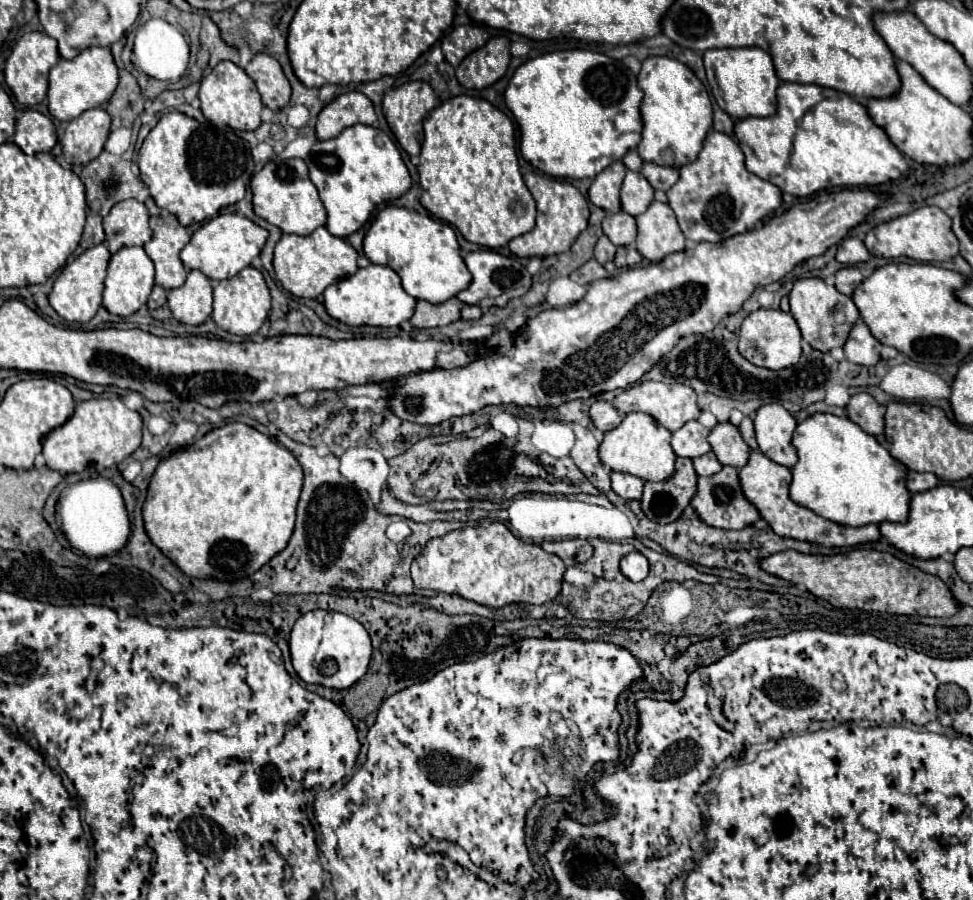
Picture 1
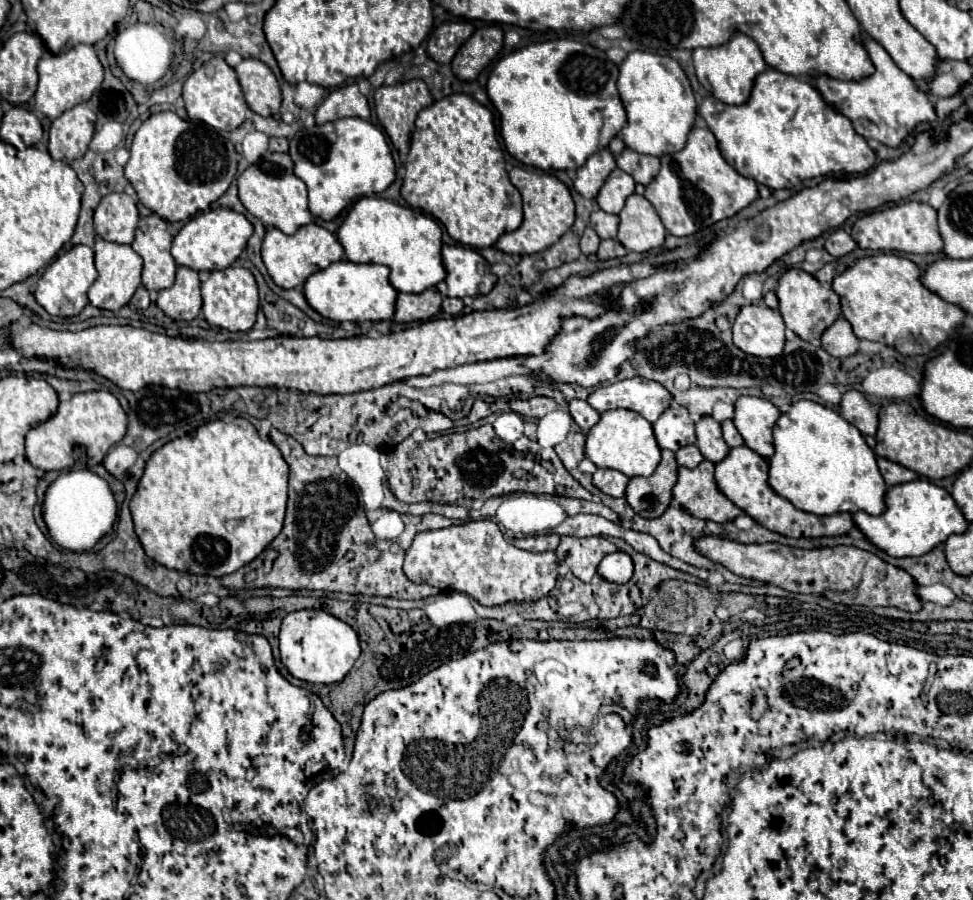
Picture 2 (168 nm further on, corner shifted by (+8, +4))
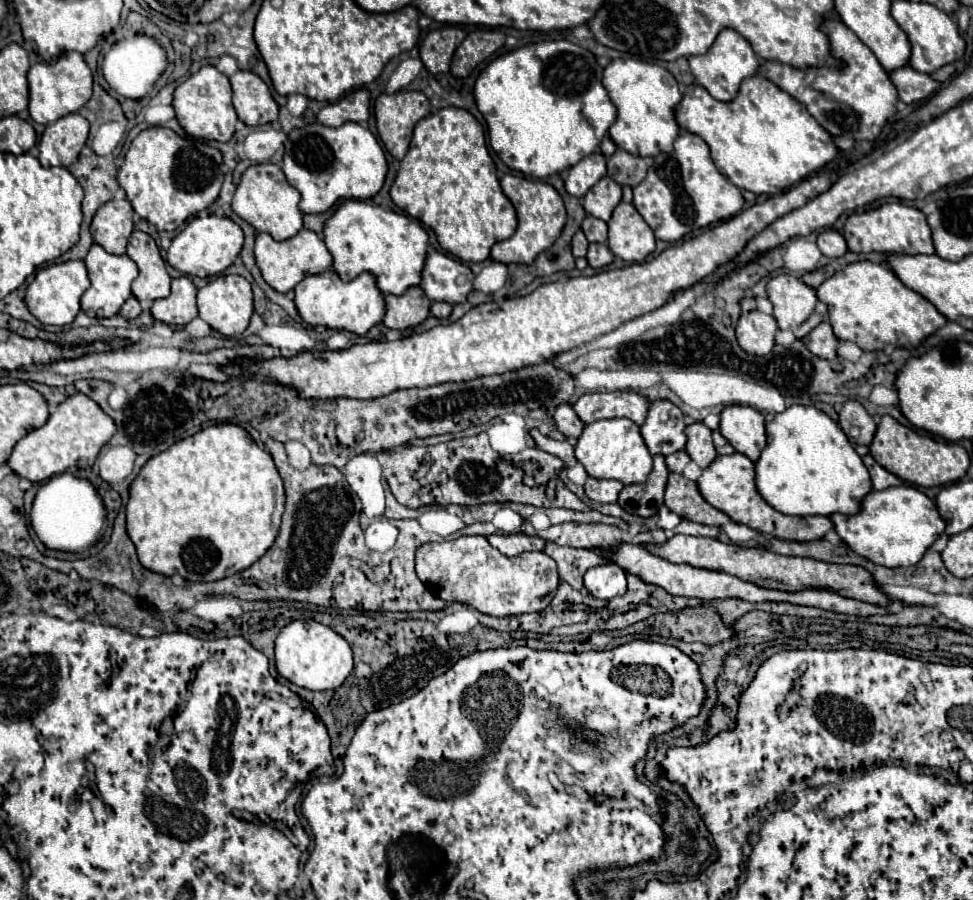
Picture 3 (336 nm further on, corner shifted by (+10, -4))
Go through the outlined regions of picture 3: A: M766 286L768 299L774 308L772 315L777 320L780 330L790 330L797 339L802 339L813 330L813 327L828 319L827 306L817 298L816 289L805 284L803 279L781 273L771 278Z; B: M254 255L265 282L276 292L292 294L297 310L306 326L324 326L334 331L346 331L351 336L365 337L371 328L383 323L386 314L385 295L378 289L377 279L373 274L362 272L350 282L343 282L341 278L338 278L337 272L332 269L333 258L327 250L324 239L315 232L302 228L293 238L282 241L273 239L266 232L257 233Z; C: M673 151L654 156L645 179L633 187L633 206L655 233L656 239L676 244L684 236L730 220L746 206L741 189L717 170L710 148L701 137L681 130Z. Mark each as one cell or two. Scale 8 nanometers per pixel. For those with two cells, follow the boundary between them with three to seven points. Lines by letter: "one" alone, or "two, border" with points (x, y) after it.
A: one
B: two, border (331, 269), (307, 275), (293, 289), (292, 294)
C: one

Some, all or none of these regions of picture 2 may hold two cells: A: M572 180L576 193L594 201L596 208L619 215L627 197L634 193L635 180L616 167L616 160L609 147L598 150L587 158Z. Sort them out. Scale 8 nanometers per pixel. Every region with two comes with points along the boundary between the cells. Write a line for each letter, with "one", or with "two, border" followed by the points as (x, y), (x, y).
A: two, border (616, 167), (606, 176), (594, 200)

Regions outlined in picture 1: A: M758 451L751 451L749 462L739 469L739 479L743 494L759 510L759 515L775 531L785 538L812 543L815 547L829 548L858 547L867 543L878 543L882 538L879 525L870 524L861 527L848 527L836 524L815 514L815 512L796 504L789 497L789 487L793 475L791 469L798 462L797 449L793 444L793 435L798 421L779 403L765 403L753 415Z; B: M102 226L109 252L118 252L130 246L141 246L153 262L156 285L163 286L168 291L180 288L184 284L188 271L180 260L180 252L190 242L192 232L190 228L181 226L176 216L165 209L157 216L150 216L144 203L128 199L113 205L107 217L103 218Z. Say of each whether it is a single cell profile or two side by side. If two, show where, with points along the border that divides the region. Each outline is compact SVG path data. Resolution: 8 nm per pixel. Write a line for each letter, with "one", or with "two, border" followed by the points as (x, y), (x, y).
A: two, border (758, 451), (774, 461), (790, 469)
B: two, border (150, 216), (149, 227), (151, 236), (148, 242), (141, 246)

